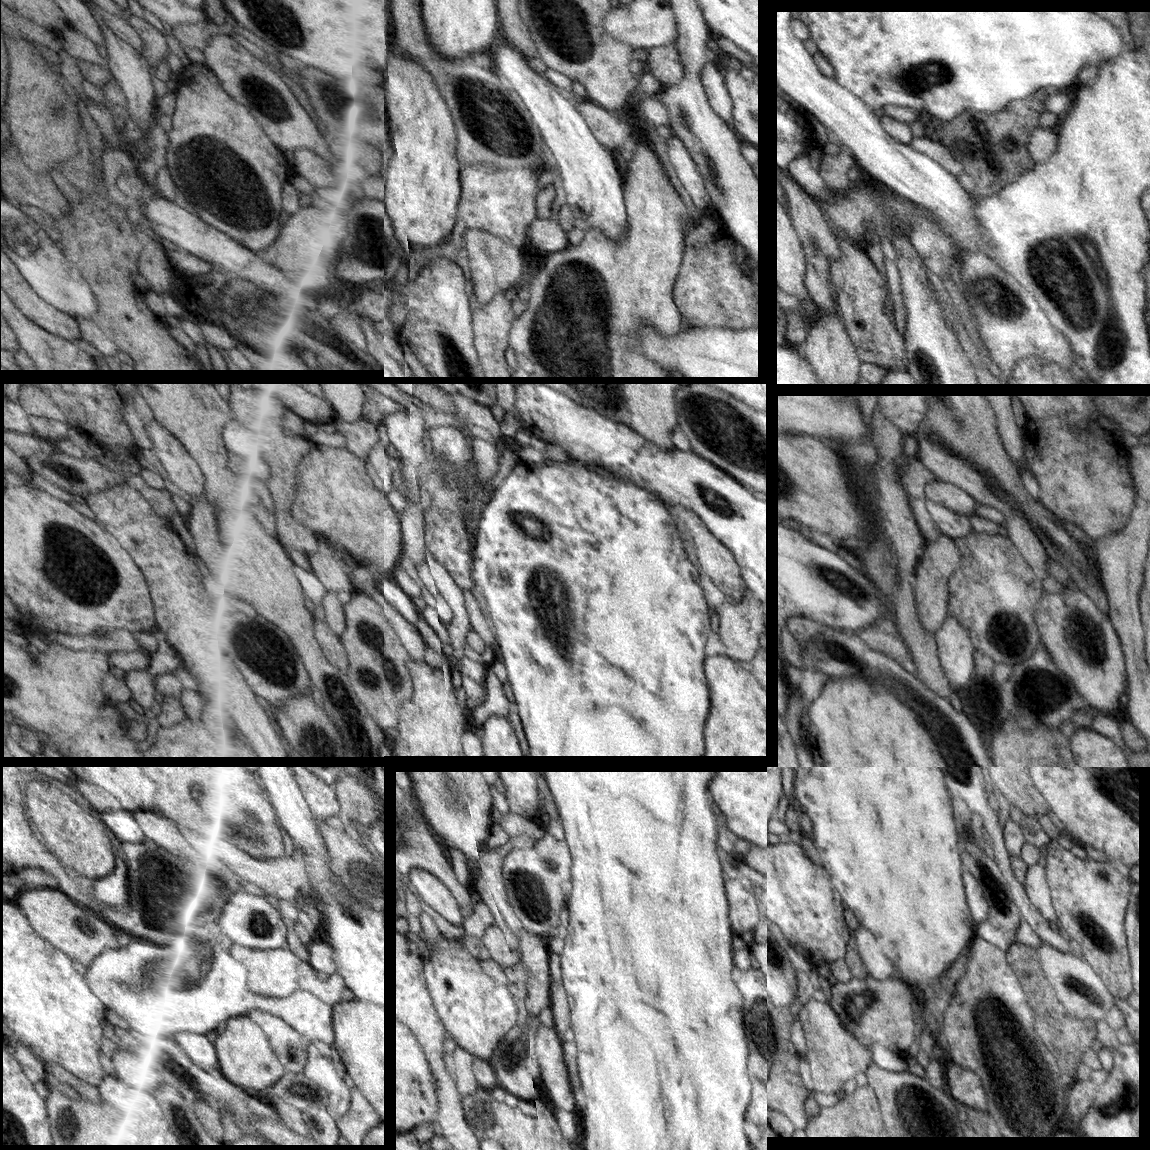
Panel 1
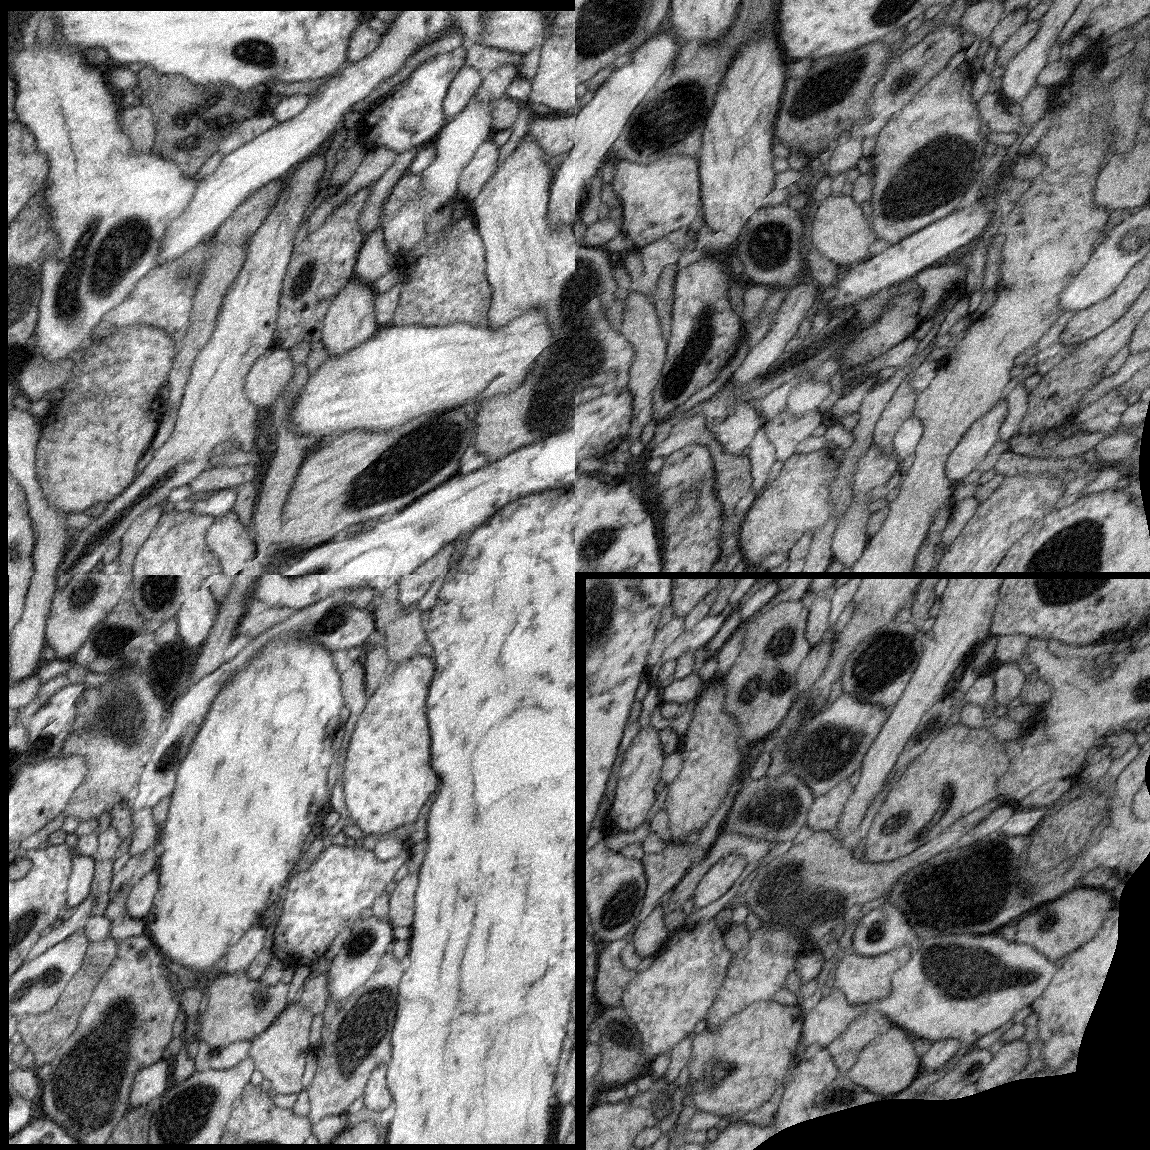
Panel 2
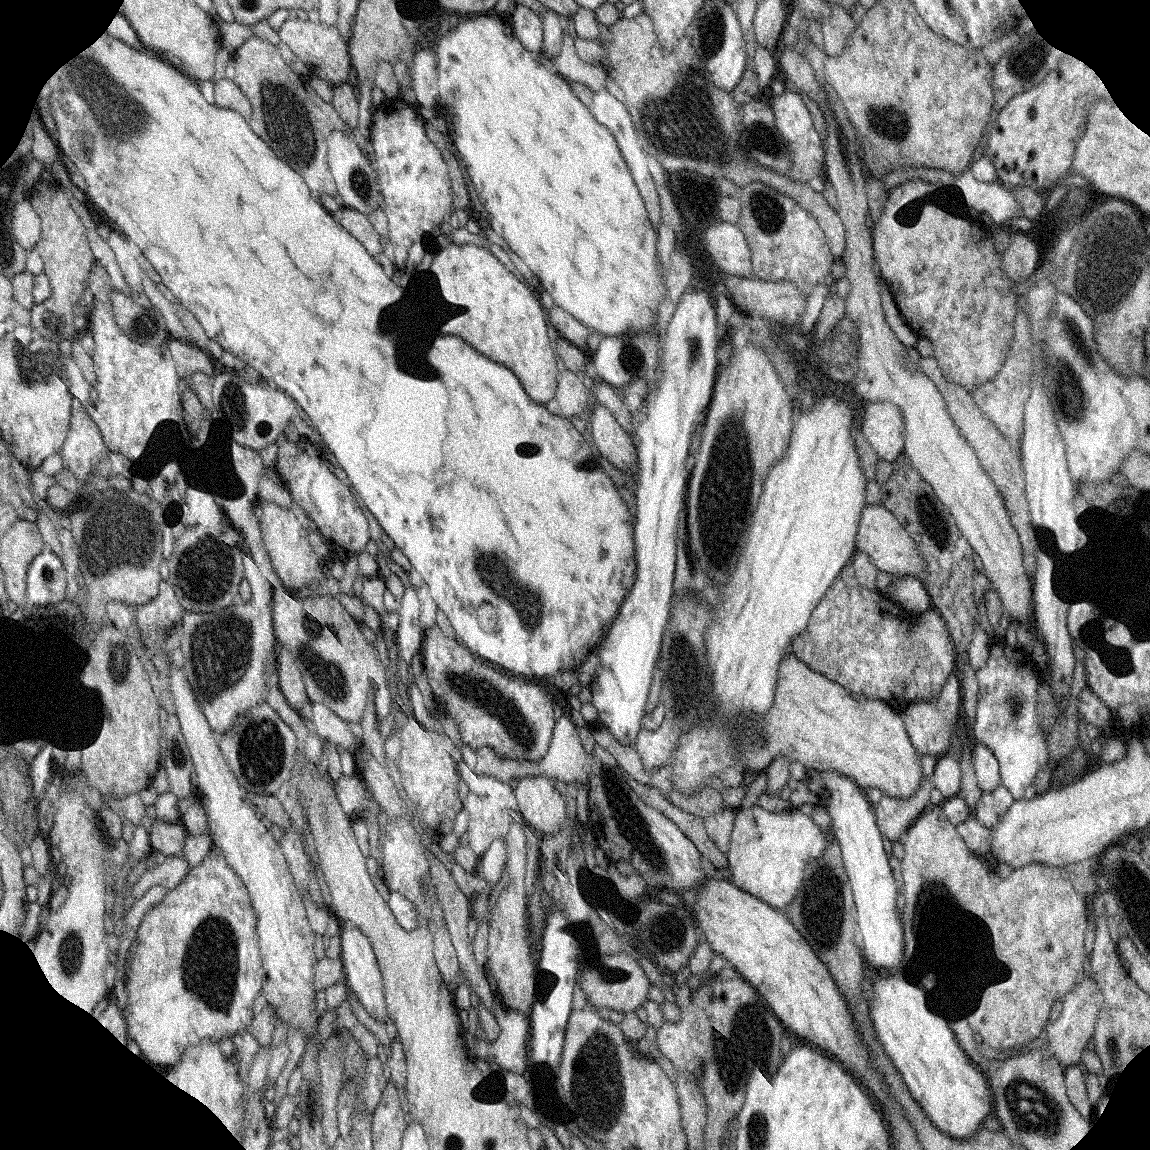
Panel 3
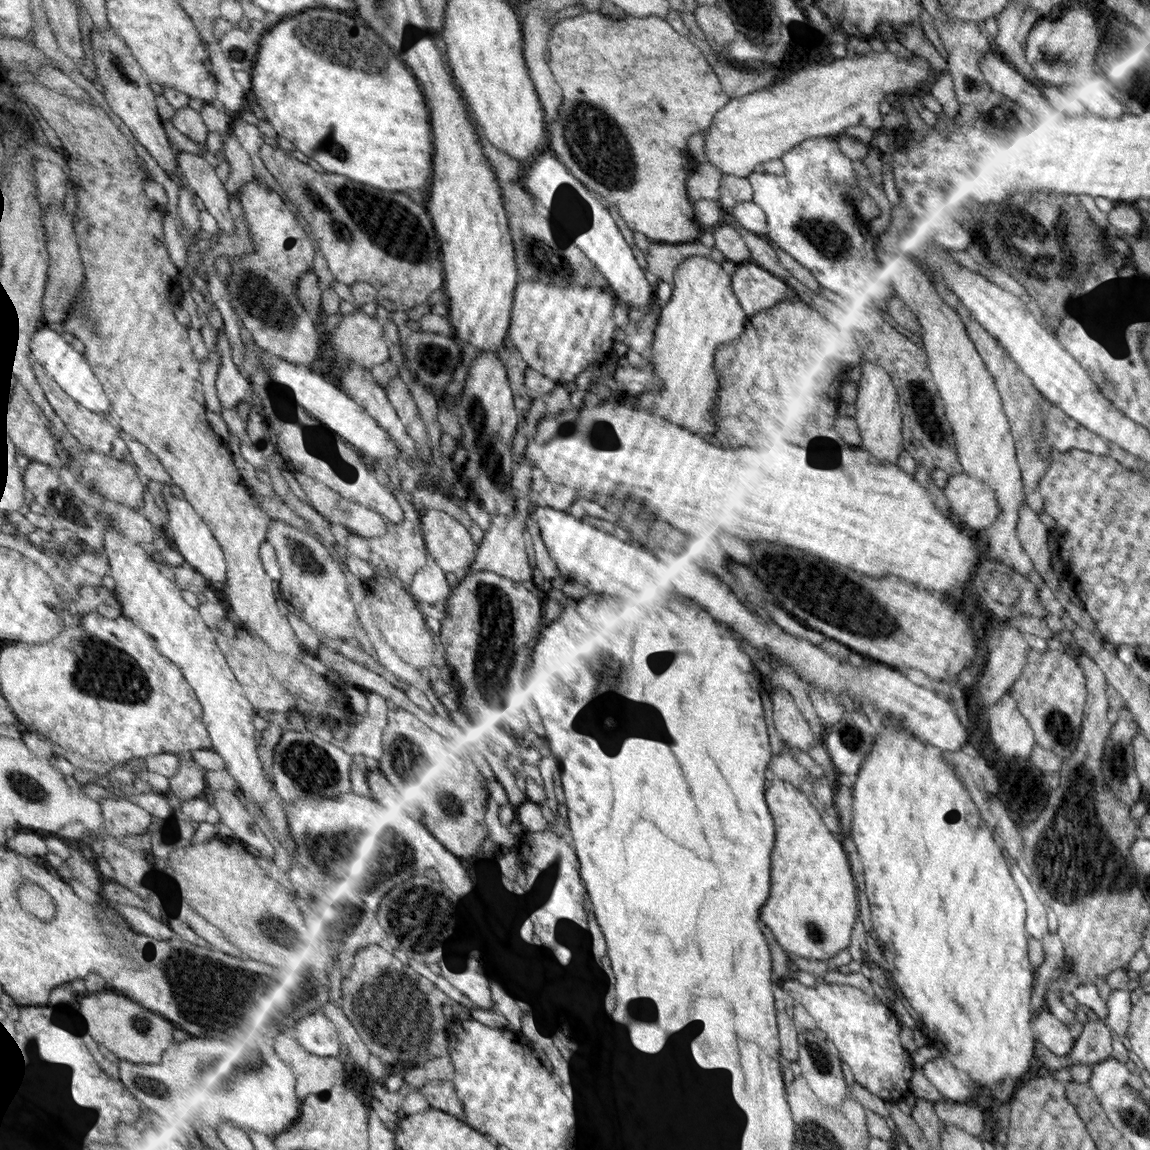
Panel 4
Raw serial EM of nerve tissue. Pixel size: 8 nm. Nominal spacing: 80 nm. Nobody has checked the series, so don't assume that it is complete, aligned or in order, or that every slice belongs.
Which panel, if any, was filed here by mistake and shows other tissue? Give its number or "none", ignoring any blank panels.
none

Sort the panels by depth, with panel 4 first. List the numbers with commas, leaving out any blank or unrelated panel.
4, 3, 2, 1

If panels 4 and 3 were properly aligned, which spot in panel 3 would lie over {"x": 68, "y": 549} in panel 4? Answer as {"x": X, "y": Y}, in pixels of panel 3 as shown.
{"x": 279, "y": 1079}

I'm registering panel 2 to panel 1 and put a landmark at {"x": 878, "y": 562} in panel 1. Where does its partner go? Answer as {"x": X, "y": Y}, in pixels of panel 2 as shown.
{"x": 277, "y": 555}

